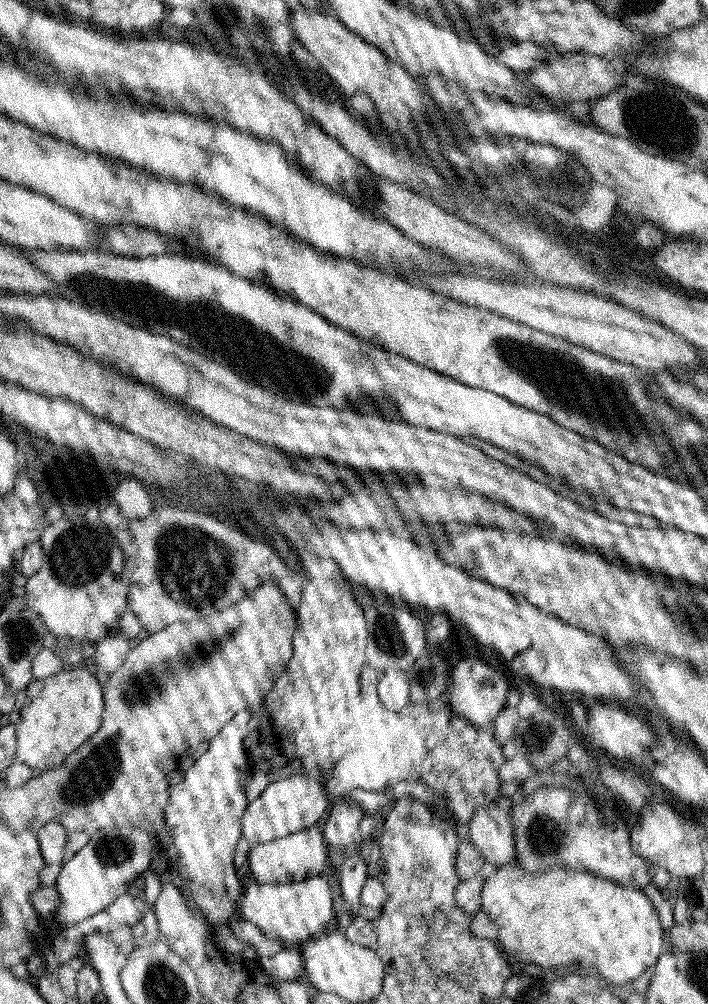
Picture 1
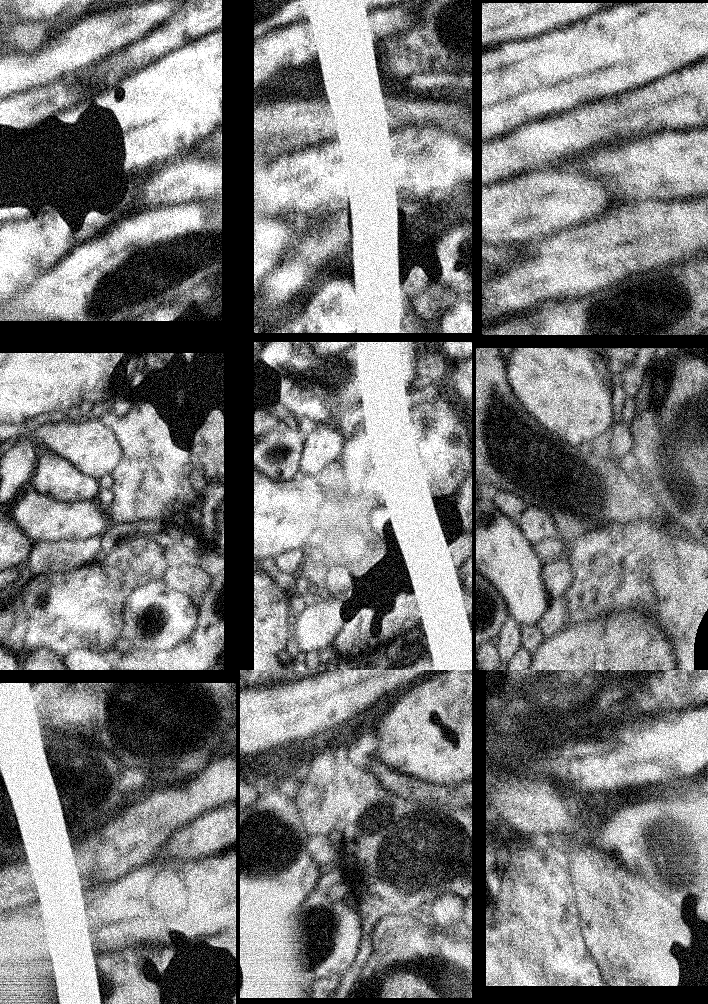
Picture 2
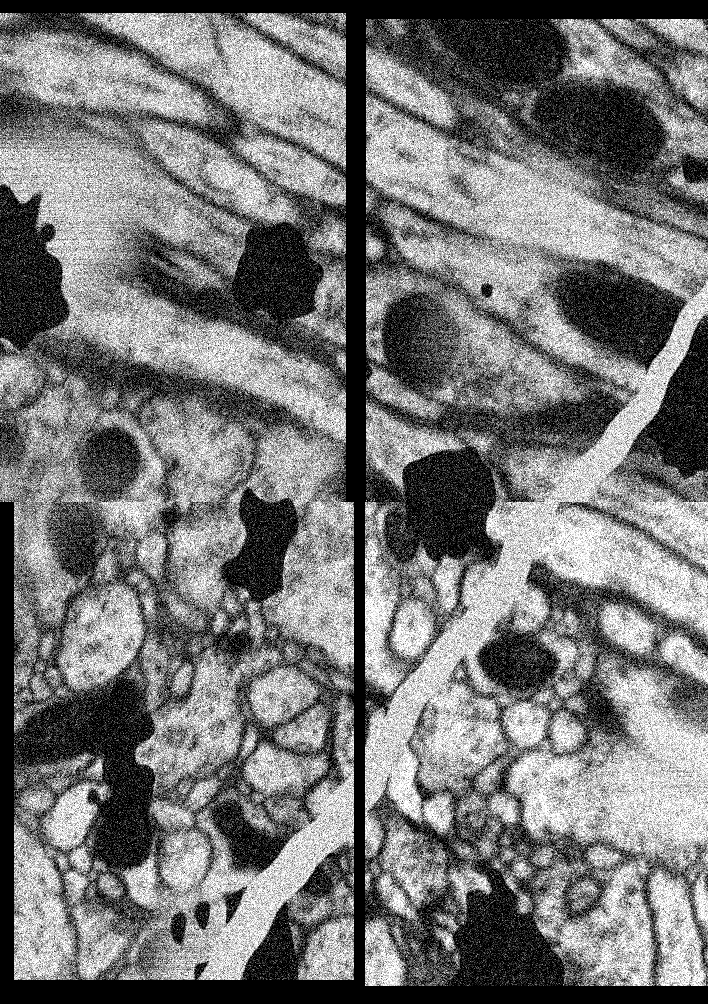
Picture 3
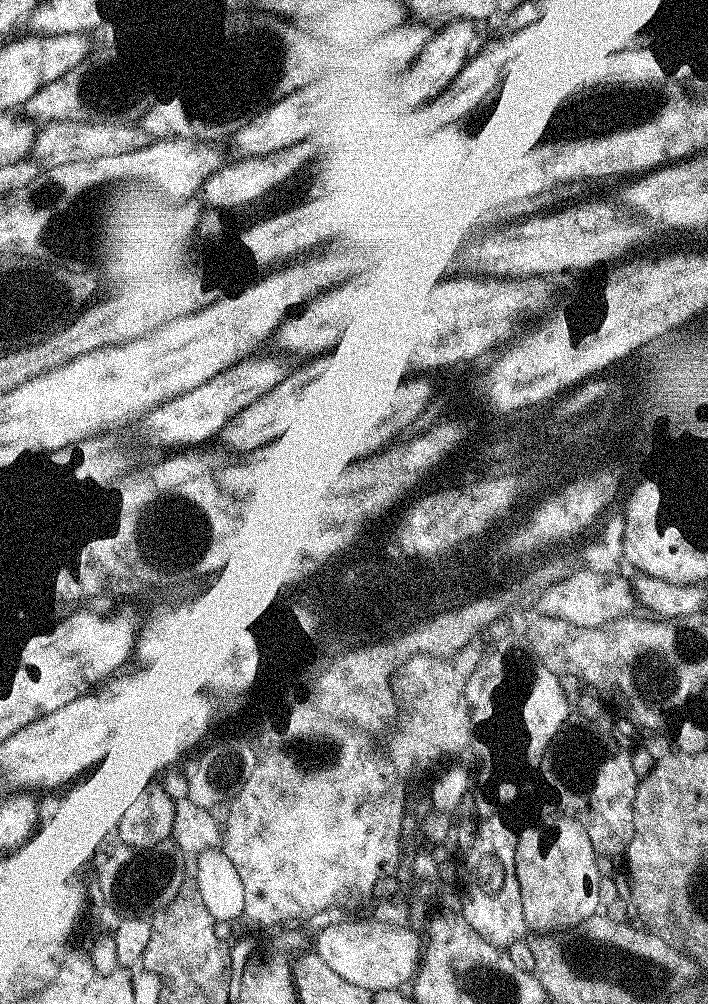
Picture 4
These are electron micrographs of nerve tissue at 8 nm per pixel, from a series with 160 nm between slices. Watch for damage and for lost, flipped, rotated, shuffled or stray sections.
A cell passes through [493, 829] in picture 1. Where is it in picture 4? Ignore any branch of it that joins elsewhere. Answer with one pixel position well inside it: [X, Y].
[131, 938]

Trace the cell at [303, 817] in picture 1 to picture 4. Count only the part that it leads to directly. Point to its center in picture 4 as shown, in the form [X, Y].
[374, 956]

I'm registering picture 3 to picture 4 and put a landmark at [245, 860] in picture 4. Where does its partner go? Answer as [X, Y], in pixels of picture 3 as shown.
[379, 625]

